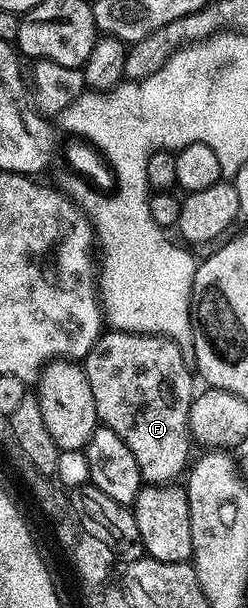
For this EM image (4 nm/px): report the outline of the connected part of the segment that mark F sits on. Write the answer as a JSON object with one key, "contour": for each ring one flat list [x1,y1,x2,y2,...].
{"contour":[[110,328,86,353,84,369,96,399,99,423,112,428,128,444,136,464,140,464,143,483,170,484,176,480,173,478,181,479,192,458,190,405,196,387,195,375,184,364,180,348,162,334,133,334]]}

